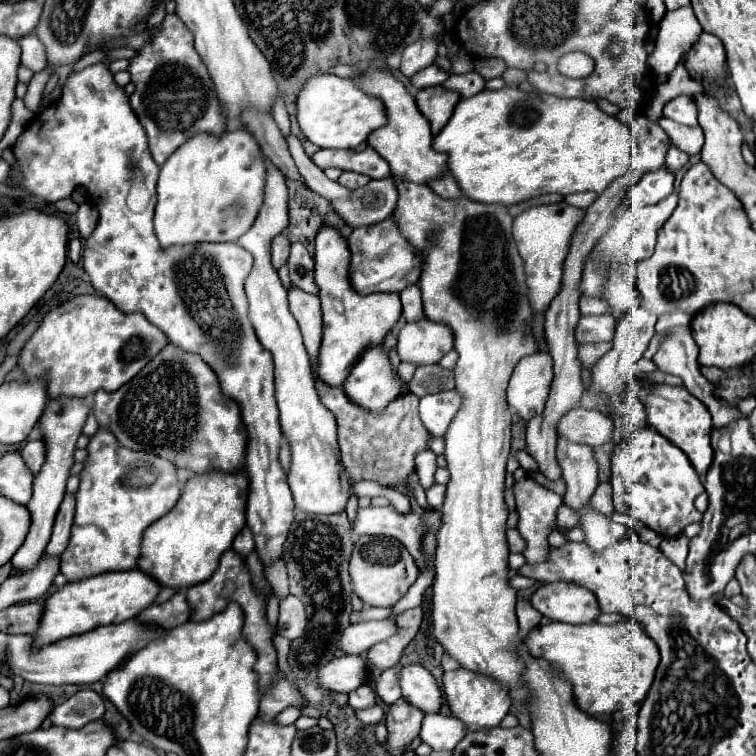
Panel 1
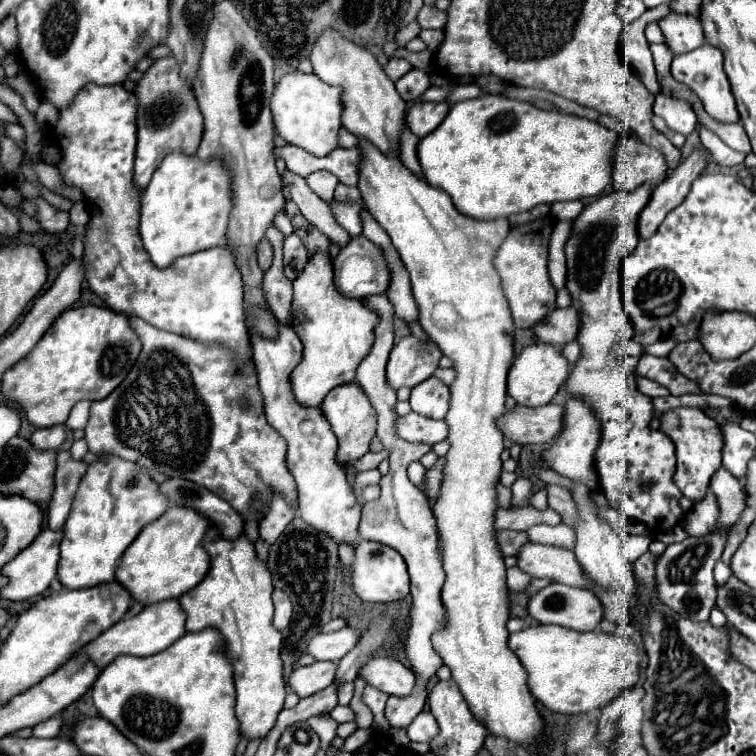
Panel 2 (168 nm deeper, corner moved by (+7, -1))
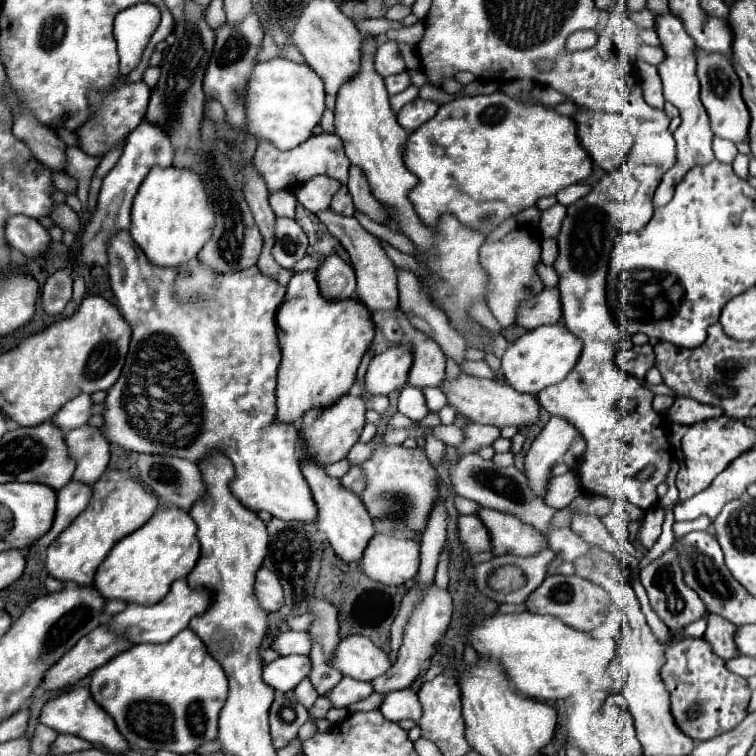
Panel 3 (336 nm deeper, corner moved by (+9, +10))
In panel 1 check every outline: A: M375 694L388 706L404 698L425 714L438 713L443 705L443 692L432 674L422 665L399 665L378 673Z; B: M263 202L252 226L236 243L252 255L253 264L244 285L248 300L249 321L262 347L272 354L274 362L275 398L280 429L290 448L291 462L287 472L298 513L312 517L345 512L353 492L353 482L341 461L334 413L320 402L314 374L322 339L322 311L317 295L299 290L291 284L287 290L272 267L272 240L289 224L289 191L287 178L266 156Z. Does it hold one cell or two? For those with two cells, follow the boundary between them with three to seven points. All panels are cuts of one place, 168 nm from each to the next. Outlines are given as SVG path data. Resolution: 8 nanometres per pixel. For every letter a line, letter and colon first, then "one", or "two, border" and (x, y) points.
A: two, border (400, 665), (396, 677), (402, 697)
B: two, border (287, 290), (288, 307), (299, 327), (303, 345), (313, 369)

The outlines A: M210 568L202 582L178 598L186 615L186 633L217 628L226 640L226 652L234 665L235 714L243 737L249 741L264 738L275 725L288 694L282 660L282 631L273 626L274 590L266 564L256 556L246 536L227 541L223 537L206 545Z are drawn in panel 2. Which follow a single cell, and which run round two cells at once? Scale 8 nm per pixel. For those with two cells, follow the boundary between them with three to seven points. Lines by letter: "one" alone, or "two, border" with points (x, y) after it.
A: one

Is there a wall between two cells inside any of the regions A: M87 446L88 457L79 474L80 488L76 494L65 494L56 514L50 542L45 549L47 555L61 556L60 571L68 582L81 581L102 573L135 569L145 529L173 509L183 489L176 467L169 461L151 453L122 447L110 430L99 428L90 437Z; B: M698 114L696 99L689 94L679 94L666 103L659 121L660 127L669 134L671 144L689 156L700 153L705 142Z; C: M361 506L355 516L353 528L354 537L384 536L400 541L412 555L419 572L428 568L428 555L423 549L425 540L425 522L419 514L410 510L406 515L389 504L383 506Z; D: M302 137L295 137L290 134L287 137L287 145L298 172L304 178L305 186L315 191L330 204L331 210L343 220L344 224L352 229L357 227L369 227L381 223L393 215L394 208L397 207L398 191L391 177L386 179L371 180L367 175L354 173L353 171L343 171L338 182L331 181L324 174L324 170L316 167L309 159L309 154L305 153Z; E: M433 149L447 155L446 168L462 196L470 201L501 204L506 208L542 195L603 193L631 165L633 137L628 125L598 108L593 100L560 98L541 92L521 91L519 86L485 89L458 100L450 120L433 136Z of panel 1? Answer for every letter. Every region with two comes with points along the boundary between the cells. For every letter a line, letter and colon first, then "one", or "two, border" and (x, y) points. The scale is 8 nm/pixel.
A: two, border (75, 494), (74, 515), (70, 527), (69, 540), (61, 552), (61, 556)
B: two, border (663, 116), (683, 124), (698, 126)
C: one
D: two, border (370, 180), (357, 188), (348, 188), (337, 182)
E: one

